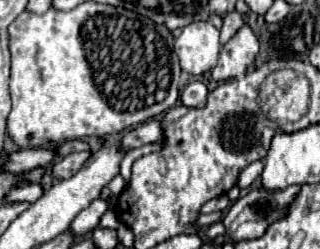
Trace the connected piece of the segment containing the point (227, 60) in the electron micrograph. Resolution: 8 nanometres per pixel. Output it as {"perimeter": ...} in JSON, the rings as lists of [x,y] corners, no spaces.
{"perimeter":[[[245,24],[221,50],[217,66],[211,70],[211,78],[215,82],[239,78],[245,70],[255,62],[259,52],[259,40],[253,30]]]}

